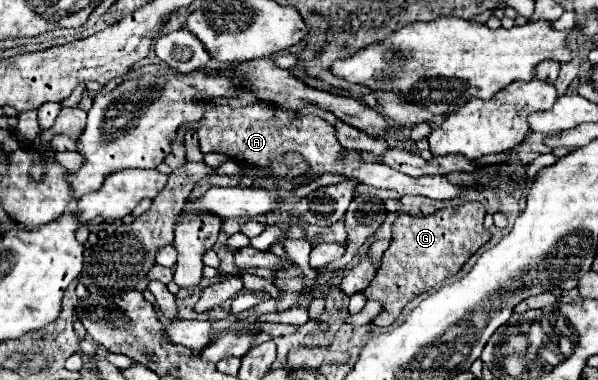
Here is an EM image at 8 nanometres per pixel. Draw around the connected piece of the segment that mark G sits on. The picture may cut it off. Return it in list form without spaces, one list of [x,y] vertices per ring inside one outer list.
[[[466,201],[458,207],[444,207],[428,217],[416,217],[400,213],[392,225],[392,243],[382,257],[382,265],[364,289],[366,299],[376,299],[384,305],[384,311],[374,319],[376,325],[384,327],[396,321],[402,307],[444,279],[456,275],[460,267],[490,239],[490,231],[484,229],[484,205],[478,201]]]

